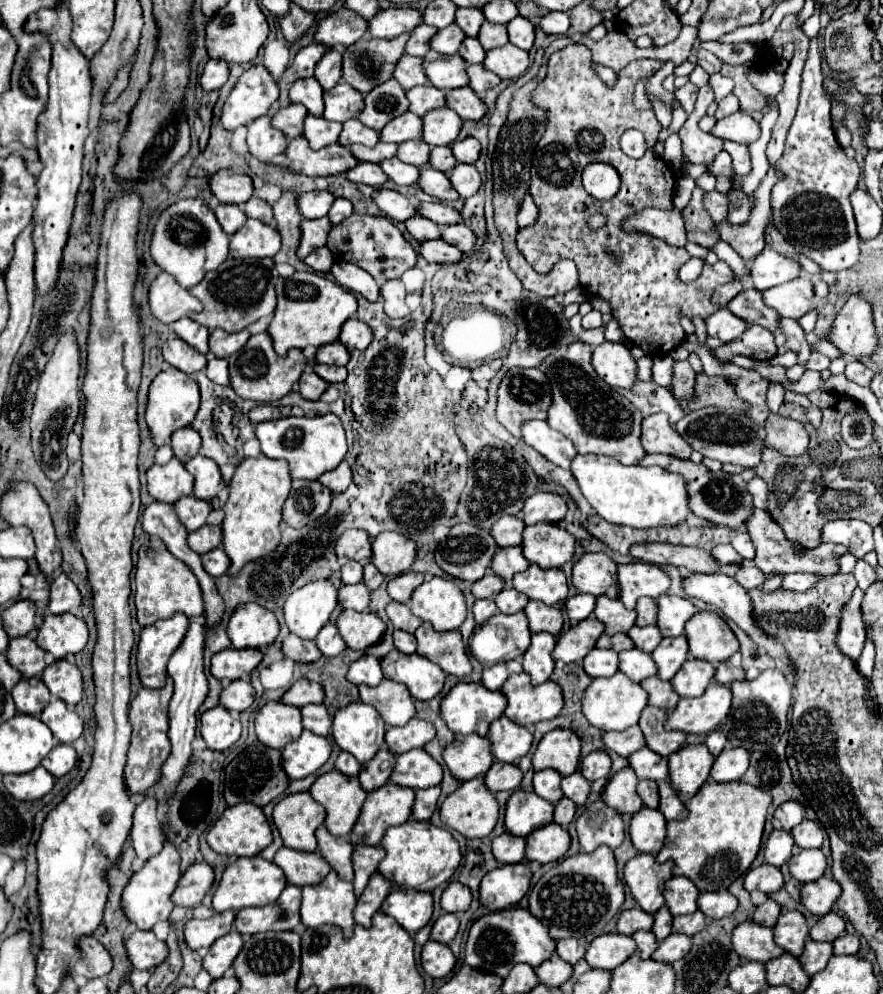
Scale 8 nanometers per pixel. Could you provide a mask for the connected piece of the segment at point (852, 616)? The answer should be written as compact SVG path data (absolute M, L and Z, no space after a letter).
M860 588L854 590L852 598L842 610L842 620L840 620L840 632L838 632L838 648L844 650L850 658L858 660L864 640L866 640L866 626L862 620L861 603L864 592Z

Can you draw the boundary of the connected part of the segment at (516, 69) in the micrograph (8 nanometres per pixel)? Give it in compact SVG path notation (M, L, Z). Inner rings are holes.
M508 44L496 50L488 50L484 66L498 74L502 80L516 80L524 76L526 70L530 68L530 58L526 50Z

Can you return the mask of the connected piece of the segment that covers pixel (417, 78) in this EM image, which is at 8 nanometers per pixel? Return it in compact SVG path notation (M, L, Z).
M404 54L404 58L400 58L400 62L396 64L396 74L394 78L406 88L414 88L414 86L424 86L428 84L428 78L426 78L426 72L422 68L422 58L416 58L416 56L408 56Z

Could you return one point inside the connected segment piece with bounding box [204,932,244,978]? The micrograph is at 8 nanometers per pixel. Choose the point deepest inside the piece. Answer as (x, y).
(219, 959)

